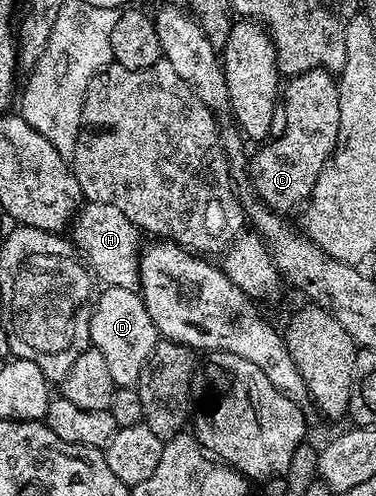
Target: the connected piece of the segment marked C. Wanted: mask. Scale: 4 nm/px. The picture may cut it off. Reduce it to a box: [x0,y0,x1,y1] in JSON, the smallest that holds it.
[247,69,339,215]

